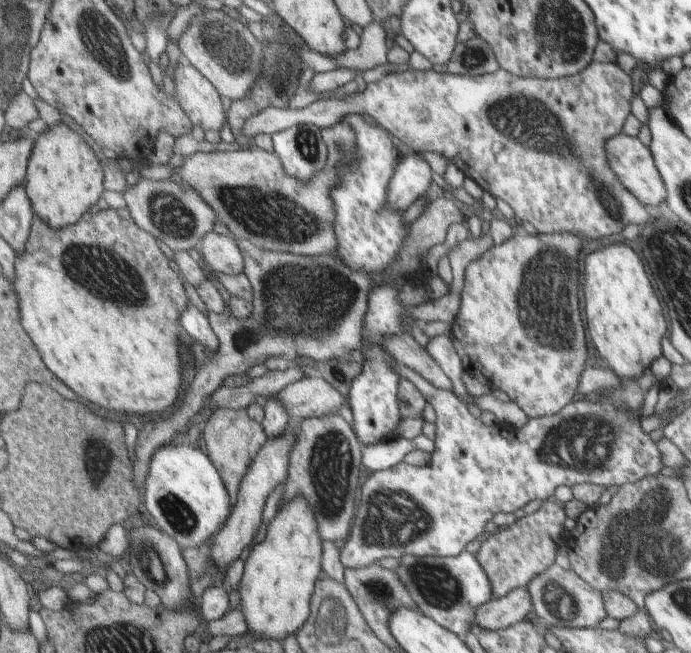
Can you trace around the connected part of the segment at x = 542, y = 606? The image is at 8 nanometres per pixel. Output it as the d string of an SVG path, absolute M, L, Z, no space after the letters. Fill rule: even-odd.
M553 564L551 569L545 570L542 576L534 576L525 586L530 598L530 605L535 611L537 619L553 627L597 627L598 622L606 616L600 592L591 588L577 576L570 568L563 569Z

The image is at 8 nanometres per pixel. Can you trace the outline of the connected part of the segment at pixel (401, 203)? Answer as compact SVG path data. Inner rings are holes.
M421 154L399 156L387 190L389 210L403 213L429 188L433 172Z

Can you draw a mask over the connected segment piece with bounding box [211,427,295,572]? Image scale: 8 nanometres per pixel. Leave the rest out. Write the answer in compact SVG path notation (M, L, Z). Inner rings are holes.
M287 430L275 439L266 440L264 445L257 451L256 457L253 457L252 465L248 466L247 472L240 482L240 489L235 498L236 503L232 506L232 513L224 525L215 532L212 542L212 562L216 571L225 572L229 563L241 554L241 550L247 545L251 545L260 534L262 529L259 520L261 520L261 510L267 495L280 483L286 480L288 475L288 456L294 441L294 434Z

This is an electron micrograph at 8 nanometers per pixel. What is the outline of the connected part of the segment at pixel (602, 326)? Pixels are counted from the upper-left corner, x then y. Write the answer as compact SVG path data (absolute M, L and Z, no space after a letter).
M623 244L605 246L581 260L583 309L585 326L589 326L589 338L606 368L611 369L619 379L639 379L649 369L651 362L661 356L661 338L667 332L661 304L645 276L643 264L635 252Z

